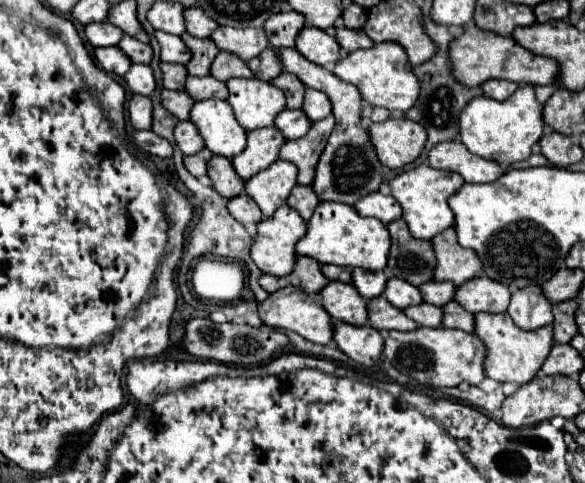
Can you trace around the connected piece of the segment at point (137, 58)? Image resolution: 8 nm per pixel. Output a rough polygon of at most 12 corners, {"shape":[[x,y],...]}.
{"shape":[[122,37],[118,47],[132,63],[148,65],[150,45]]}

